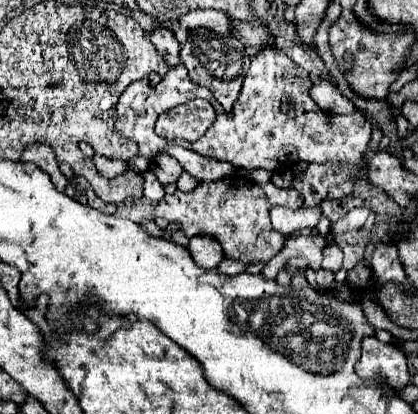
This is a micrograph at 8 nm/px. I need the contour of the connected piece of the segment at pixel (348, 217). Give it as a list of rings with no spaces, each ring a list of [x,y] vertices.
[[[364,205],[350,209],[340,221],[336,221],[336,223],[332,225],[332,235],[344,233],[346,229],[360,229],[360,227],[364,225],[364,221],[366,221],[368,215],[370,215],[370,209],[364,207]]]

